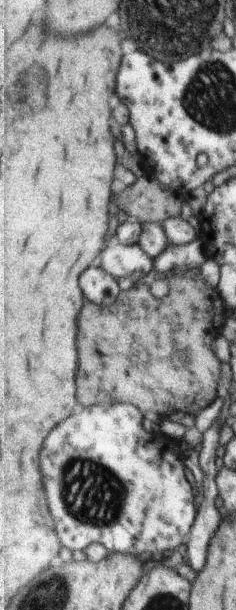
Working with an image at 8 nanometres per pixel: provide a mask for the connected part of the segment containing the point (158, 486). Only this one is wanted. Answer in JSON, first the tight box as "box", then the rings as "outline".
{"box":[44,403,198,556],"outline":[[[109,403],[109,405],[94,405],[86,409],[80,407],[68,421],[64,421],[64,425],[60,425],[60,429],[56,429],[56,433],[52,433],[52,437],[48,437],[48,445],[44,453],[44,471],[48,481],[48,499],[60,529],[60,537],[64,537],[64,546],[72,551],[86,551],[93,544],[100,543],[110,553],[117,552],[134,556],[142,555],[142,553],[158,554],[184,545],[195,527],[198,509],[196,509],[196,493],[188,479],[188,471],[180,459],[176,459],[174,463],[166,463],[160,457],[160,441],[154,437],[154,432],[150,433],[144,427],[144,413],[136,405],[130,405],[130,403],[110,405]]]}

